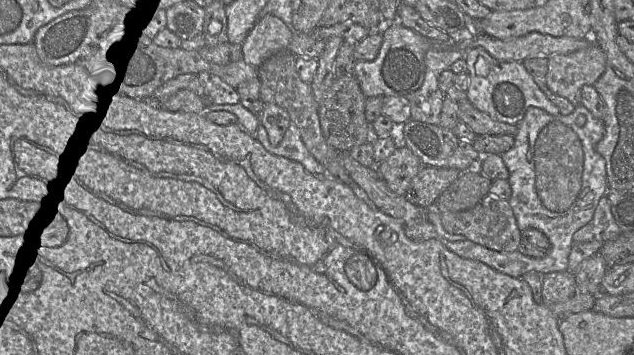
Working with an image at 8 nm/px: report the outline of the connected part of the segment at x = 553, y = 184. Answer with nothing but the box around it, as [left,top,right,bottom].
[445,104,609,278]

